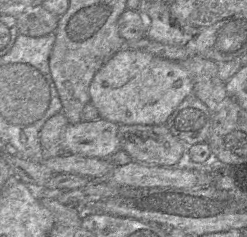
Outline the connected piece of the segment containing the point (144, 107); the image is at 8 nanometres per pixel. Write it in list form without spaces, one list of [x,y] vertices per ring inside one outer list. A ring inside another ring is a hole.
[[[119,50],[94,75],[90,87],[90,102],[102,119],[118,125],[164,125],[179,104],[193,93],[189,73],[176,61],[137,50]]]

